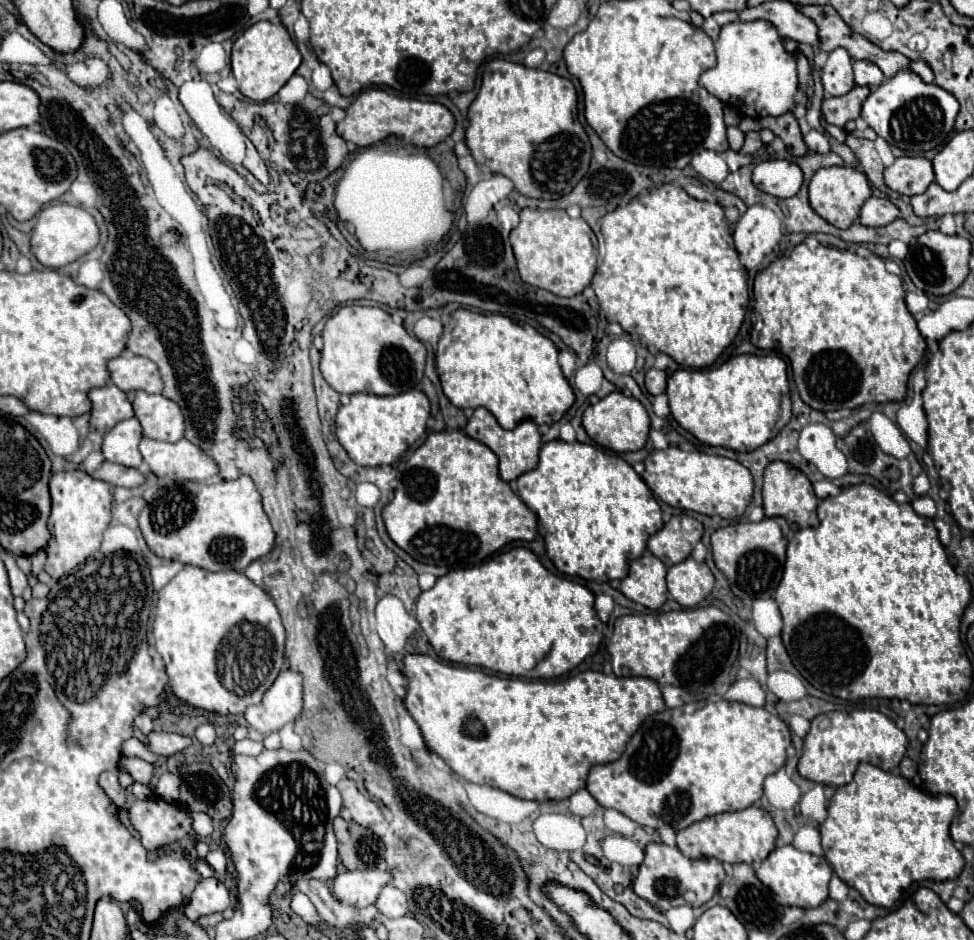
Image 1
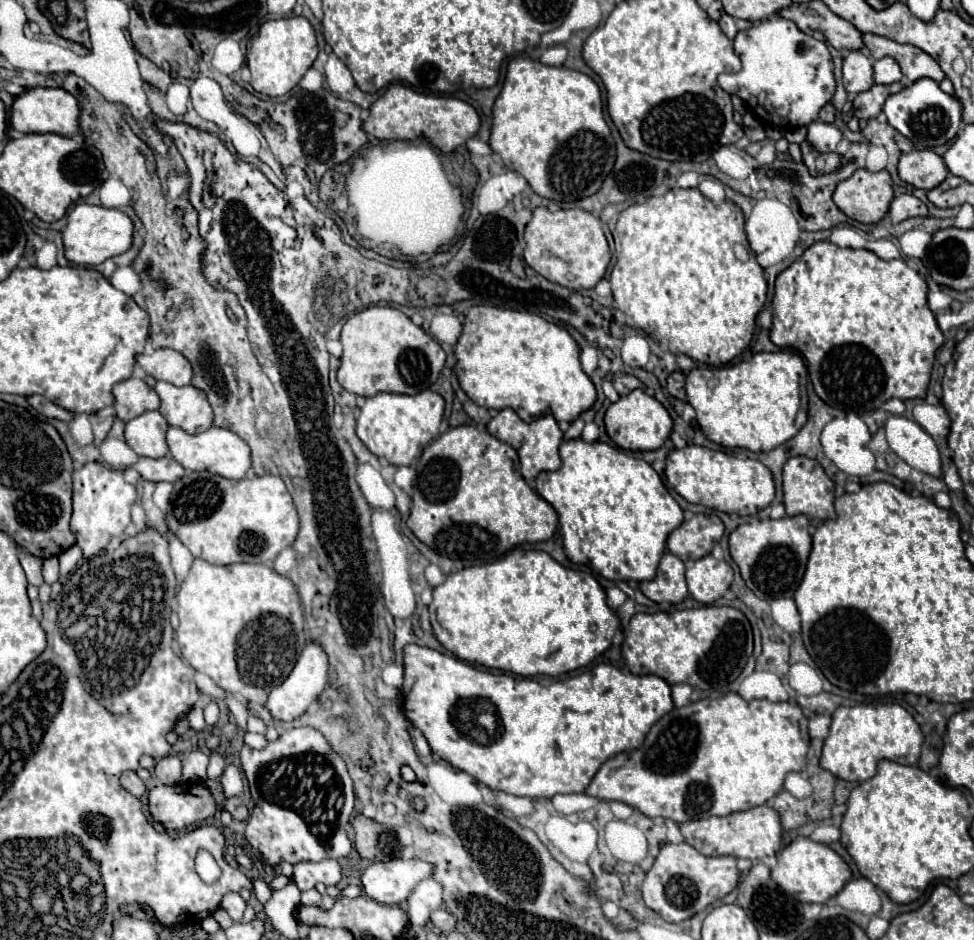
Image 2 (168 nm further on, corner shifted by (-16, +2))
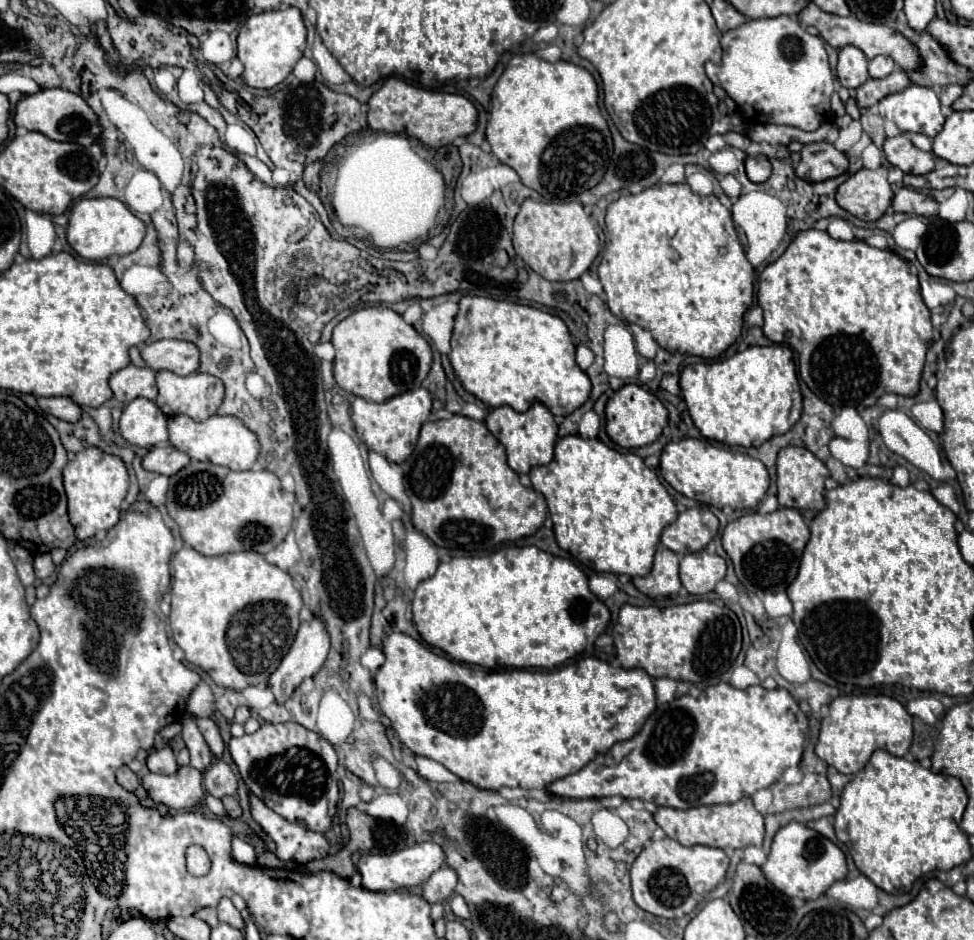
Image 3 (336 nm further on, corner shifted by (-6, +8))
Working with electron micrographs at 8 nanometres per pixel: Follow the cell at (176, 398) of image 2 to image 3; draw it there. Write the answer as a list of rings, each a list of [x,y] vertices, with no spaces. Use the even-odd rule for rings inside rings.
[[[158,371],[156,375],[158,381],[158,399],[156,405],[162,409],[164,415],[190,415],[194,421],[204,421],[212,415],[216,415],[222,399],[224,399],[224,383],[208,373],[192,373],[186,377],[180,377],[172,371]]]

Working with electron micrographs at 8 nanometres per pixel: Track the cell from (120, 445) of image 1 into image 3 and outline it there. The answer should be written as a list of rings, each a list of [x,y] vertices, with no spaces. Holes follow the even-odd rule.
[[[134,399],[124,407],[120,417],[120,435],[138,447],[168,443],[168,417],[150,399]]]

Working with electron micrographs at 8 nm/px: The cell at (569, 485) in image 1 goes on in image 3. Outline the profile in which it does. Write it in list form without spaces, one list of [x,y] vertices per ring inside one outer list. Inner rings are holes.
[[[566,435],[556,443],[554,459],[544,467],[534,467],[530,473],[532,487],[546,497],[558,545],[568,551],[578,563],[600,573],[644,577],[652,569],[654,553],[660,543],[664,527],[678,517],[676,505],[658,481],[654,469],[644,465],[636,453],[620,453],[610,449],[600,439],[582,439],[580,435]]]

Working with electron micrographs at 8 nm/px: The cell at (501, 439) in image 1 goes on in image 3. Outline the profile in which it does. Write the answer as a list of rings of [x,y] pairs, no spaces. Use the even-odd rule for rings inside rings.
[[[534,403],[524,413],[518,413],[512,407],[490,409],[490,415],[486,417],[484,423],[486,423],[488,431],[506,447],[508,465],[518,475],[528,473],[532,467],[546,465],[554,457],[554,445],[556,445],[556,439],[558,439],[558,425],[554,421],[554,415],[542,403]]]

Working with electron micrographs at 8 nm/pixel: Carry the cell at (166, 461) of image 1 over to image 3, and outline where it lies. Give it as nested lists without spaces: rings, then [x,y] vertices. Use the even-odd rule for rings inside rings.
[[[176,415],[168,421],[170,445],[186,451],[194,461],[210,461],[214,465],[222,465],[234,471],[252,469],[260,455],[258,435],[250,431],[238,417],[234,415],[212,415],[206,421],[194,421],[188,415]]]

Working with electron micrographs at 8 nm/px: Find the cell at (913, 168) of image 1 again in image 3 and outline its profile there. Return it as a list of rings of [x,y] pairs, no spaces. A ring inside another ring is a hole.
[[[904,133],[884,141],[884,155],[890,165],[902,169],[904,173],[912,173],[912,175],[926,175],[936,167],[934,157],[918,149],[910,141],[910,137]]]

